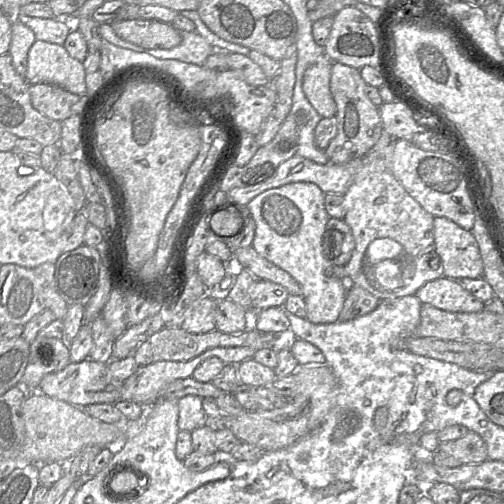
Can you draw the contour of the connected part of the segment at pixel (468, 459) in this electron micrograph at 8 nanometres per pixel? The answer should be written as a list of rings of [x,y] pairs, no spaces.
[[[473,431],[454,441],[439,442],[438,449],[457,459],[461,464],[476,464],[488,459],[485,442]]]

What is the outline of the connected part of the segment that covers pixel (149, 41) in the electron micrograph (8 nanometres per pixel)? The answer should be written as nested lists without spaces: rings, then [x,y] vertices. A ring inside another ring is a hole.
[[[142,18],[107,23],[111,23],[112,28],[120,38],[144,49],[172,49],[181,43],[180,32],[172,24]]]

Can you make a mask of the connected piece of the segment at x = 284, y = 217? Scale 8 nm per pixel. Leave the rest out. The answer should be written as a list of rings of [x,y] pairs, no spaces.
[[[295,182],[269,189],[247,204],[255,224],[252,247],[265,259],[289,273],[300,285],[306,306],[306,319],[314,324],[329,324],[338,321],[348,291],[345,280],[330,275],[333,264],[328,258],[326,242],[322,242],[326,224],[330,218],[324,205],[325,193],[314,183]]]

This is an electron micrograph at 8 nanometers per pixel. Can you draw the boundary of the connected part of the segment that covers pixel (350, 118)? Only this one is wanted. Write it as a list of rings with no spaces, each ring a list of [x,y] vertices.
[[[339,62],[332,63],[330,91],[337,106],[335,117],[338,122],[338,133],[324,150],[329,163],[344,165],[355,159],[361,159],[382,134],[379,107],[367,97],[365,93],[367,85],[360,74],[360,69]]]

